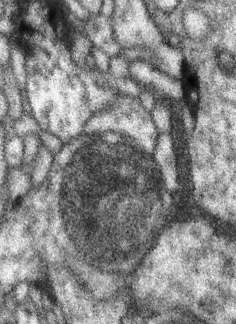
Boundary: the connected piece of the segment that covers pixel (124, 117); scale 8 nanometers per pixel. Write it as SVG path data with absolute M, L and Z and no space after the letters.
M115 95L109 109L94 113L85 123L82 133L110 133L133 140L138 148L151 154L158 136L149 112L138 103L138 99Z

